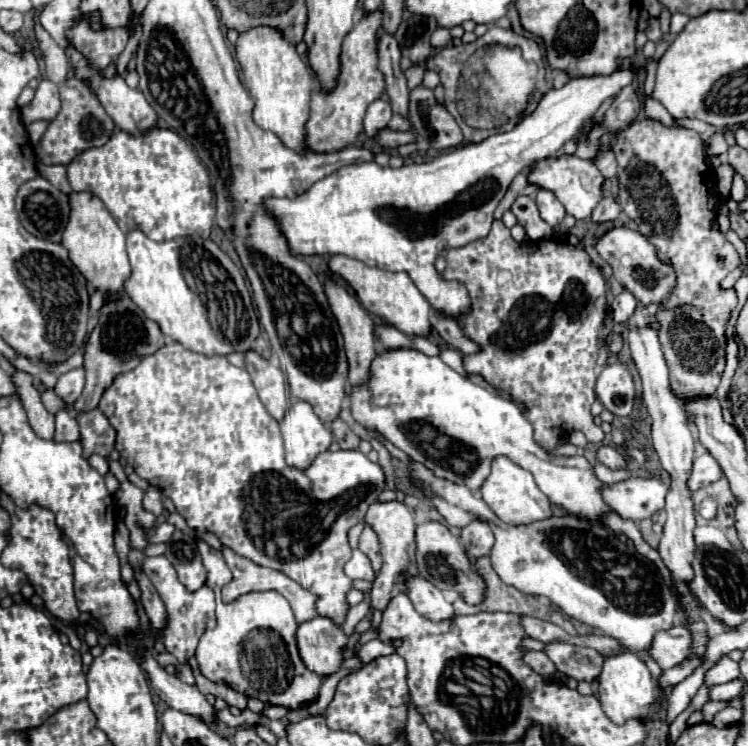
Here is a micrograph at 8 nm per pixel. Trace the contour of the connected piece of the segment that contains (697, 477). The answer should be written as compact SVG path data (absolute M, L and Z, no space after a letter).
M704 453L702 457L694 459L694 465L692 465L692 471L688 477L688 489L696 491L700 487L706 487L706 485L718 481L720 477L722 477L722 473L720 473L718 461L710 453Z

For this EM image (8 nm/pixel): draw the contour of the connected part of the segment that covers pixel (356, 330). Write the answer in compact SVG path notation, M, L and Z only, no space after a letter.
M326 279L324 281L326 287L326 295L332 307L332 313L340 325L342 337L344 337L344 351L348 357L348 365L350 365L350 385L360 387L366 385L370 381L370 365L372 361L378 357L378 347L376 347L376 339L374 339L374 319L368 315L368 311L358 303L356 297L352 297L348 291L344 291L342 287L338 287L334 281Z

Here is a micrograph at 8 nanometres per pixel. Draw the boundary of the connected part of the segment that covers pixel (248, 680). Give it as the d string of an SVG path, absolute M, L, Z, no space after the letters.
M202 539L196 541L202 563L208 571L206 583L216 591L216 629L208 629L198 643L196 661L200 671L210 681L226 681L234 691L246 697L256 697L270 705L298 709L304 701L316 699L320 677L306 669L296 649L298 623L290 603L276 591L258 591L240 595L232 603L222 603L220 589L232 579L228 565L218 549L212 549Z

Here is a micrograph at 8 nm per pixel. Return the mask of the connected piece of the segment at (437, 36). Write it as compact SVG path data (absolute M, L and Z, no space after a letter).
M438 27L434 33L432 33L432 39L430 39L430 43L432 43L432 47L444 47L446 43L450 41L450 31L448 29L442 29L442 27Z

